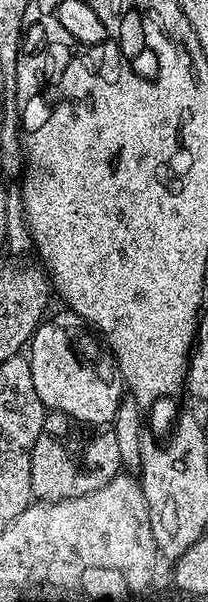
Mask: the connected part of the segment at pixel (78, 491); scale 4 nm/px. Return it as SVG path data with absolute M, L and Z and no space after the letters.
M57 413L47 414L40 437L36 437L36 445L30 454L30 472L32 473L31 496L35 500L55 503L68 497L84 497L84 493L92 493L112 477L123 470L120 448L113 430L102 429L99 435L94 435L82 447L82 456L73 459L68 448L62 444L62 438L72 428L71 420Z

